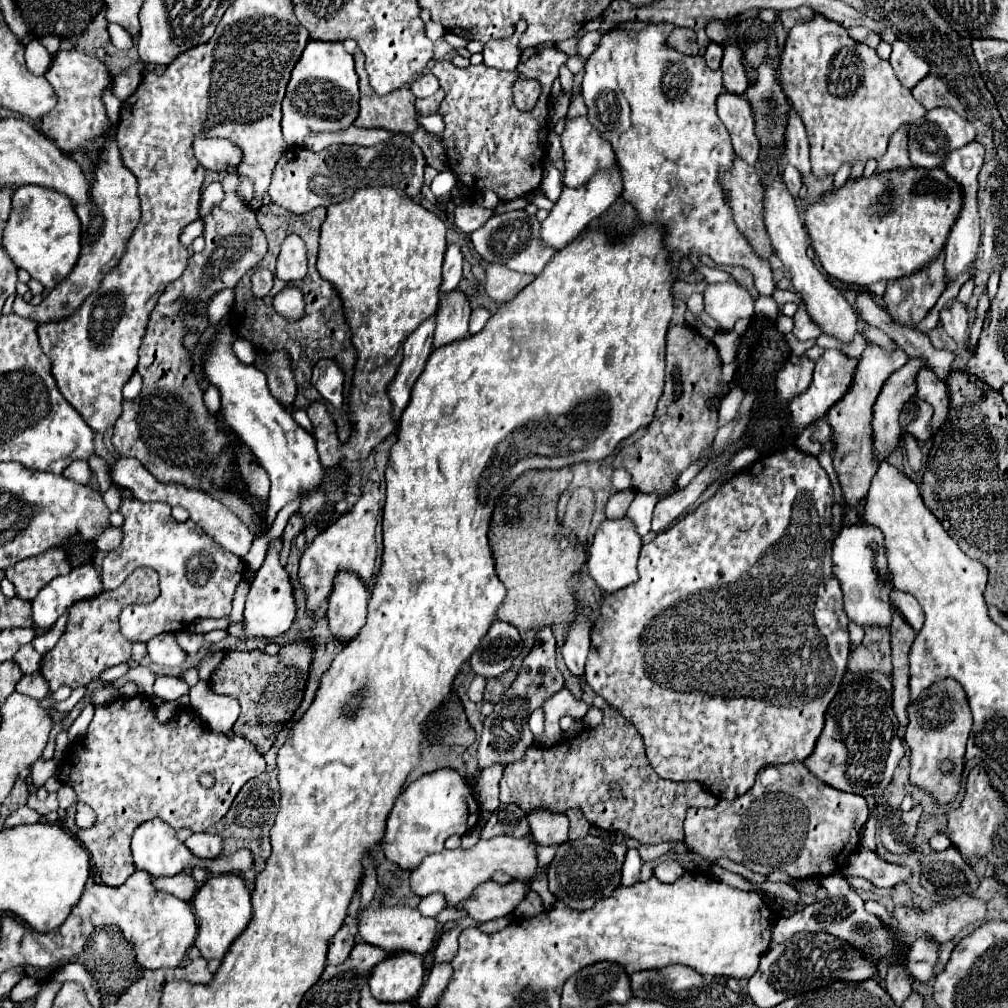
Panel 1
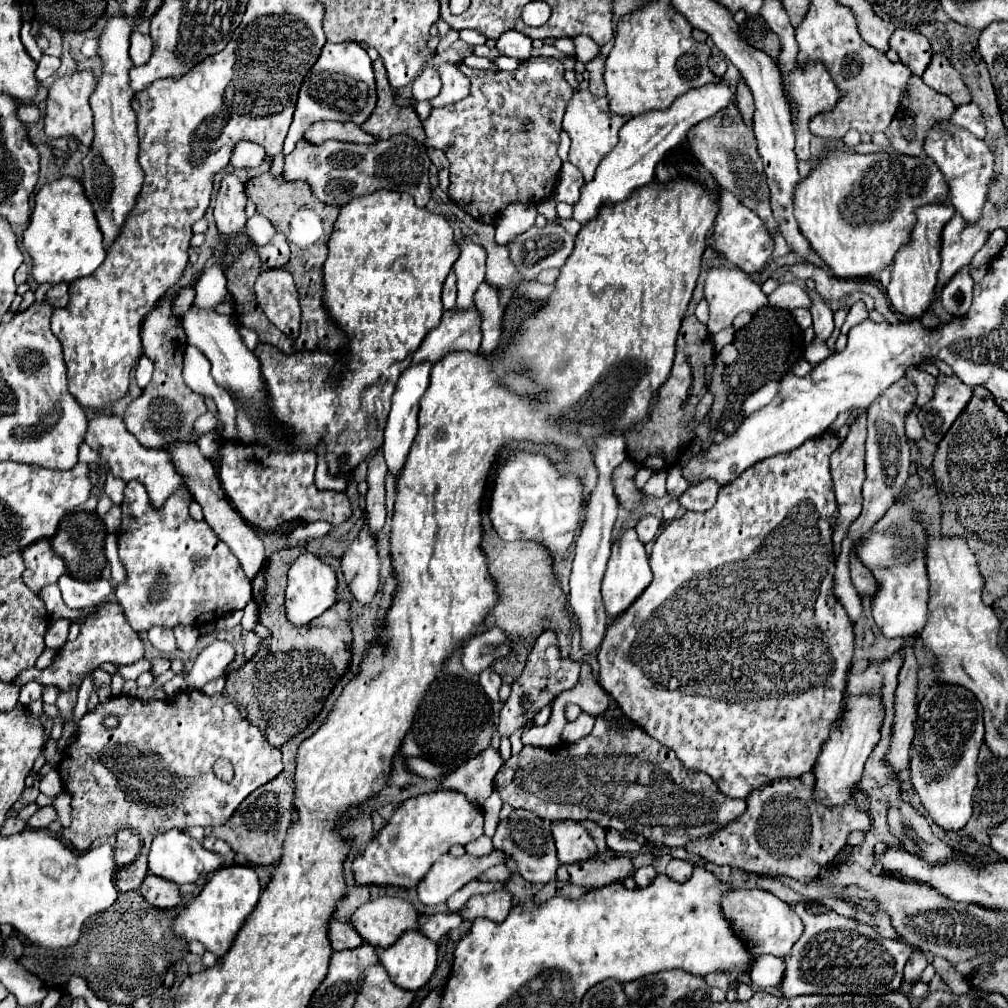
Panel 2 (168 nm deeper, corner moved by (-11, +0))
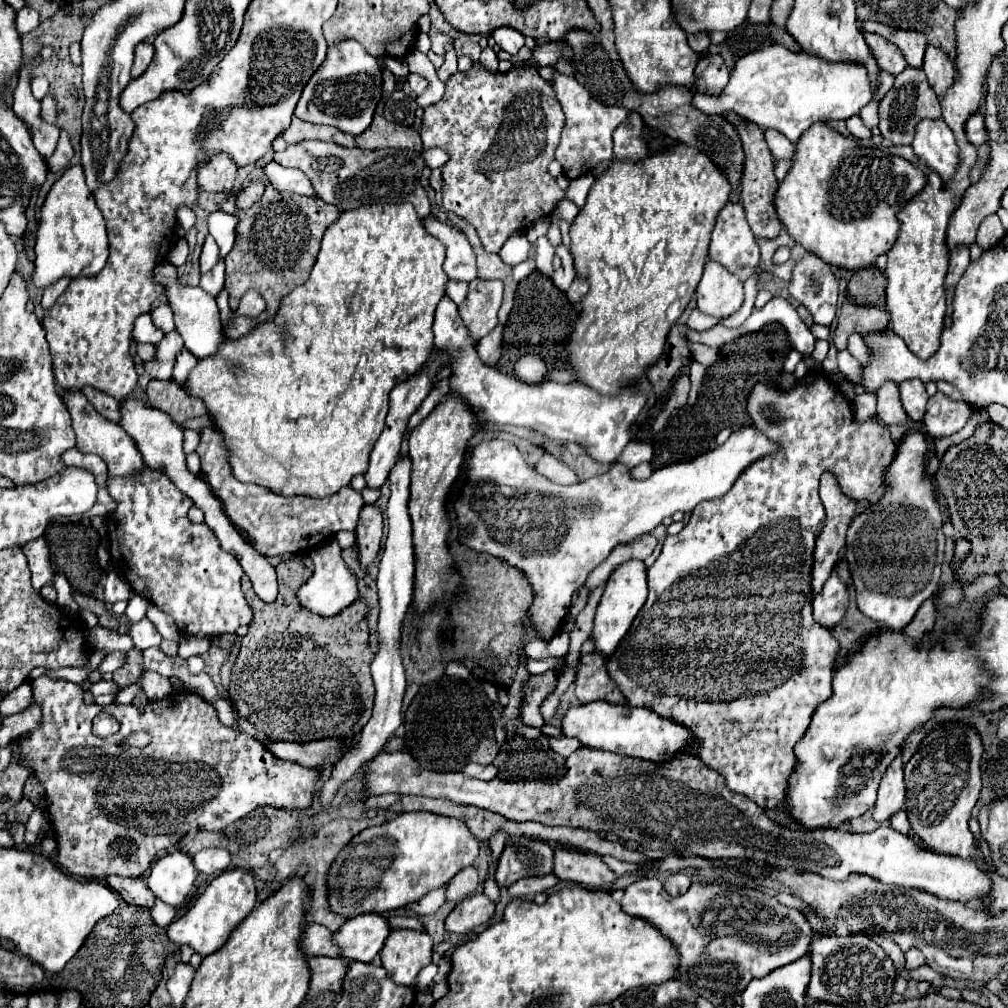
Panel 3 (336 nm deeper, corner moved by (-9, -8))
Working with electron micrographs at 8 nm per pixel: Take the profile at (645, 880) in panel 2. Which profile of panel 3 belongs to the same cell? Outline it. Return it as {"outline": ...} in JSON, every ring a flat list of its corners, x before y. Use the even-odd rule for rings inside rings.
{"outline":[[642,877,640,881,626,887,622,909,628,915,650,921,662,931,664,937,674,943,680,953,680,971,676,975,680,981,690,981,692,985,710,989,720,995,742,993,750,979,764,977,776,967,804,957,812,941,812,929,800,911,780,905,772,895,760,889,746,889,746,885,732,881,696,881,690,885,688,893,684,893,682,897,672,897,662,887,662,881,658,881,656,877]]}

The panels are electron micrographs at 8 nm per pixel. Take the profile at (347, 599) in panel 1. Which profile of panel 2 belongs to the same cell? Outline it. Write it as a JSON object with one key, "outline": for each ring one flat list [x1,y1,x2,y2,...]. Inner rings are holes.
{"outline":[[362,527,342,557,342,571,358,603,370,603,374,599,380,587,378,567,380,559,376,551,376,539,368,527]]}

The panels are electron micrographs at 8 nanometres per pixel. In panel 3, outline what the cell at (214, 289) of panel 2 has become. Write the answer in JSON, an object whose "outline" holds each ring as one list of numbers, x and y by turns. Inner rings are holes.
{"outline":[[206,235,206,241,204,241,204,247,202,247,202,252,200,255,200,272,208,273,220,259,220,249,214,241,212,235]]}

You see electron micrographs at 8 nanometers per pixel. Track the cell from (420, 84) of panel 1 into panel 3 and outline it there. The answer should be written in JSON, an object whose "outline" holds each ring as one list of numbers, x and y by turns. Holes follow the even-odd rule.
{"outline":[[414,73,408,75,408,83,410,83,410,89,412,89,416,95,422,95,422,93,428,89,428,81,426,81,424,77,420,77,420,75,414,75]]}

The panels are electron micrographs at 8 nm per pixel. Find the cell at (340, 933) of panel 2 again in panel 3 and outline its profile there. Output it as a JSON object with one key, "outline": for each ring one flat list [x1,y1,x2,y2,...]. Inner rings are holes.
{"outline":[[318,923,304,927,300,945,306,955,340,957,340,947,336,947,336,943,332,943,332,933,324,925,318,925]]}

